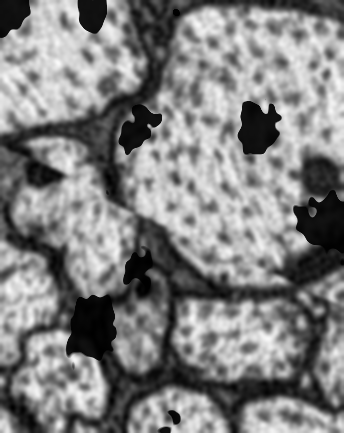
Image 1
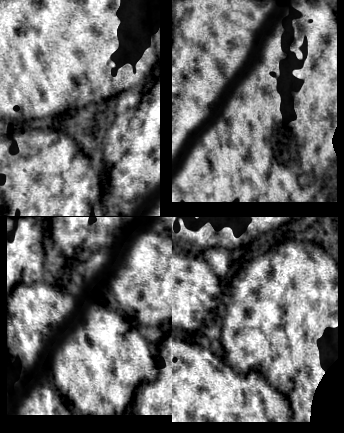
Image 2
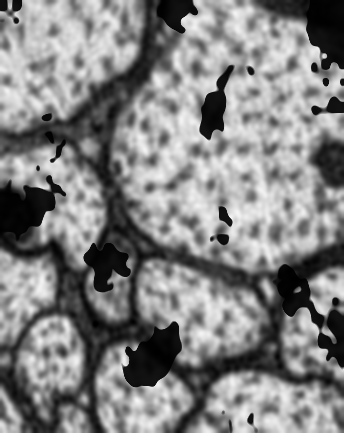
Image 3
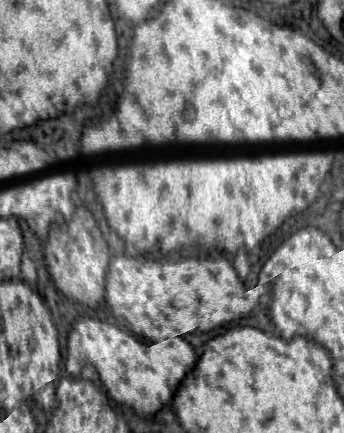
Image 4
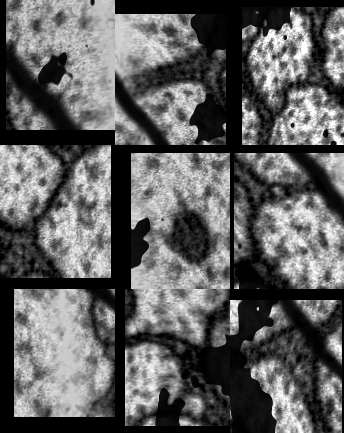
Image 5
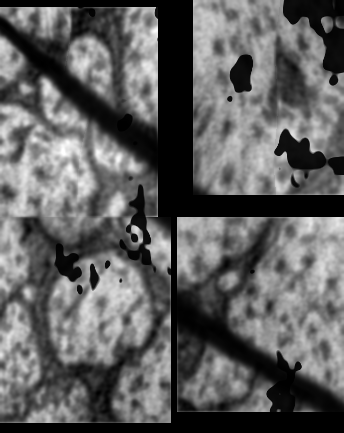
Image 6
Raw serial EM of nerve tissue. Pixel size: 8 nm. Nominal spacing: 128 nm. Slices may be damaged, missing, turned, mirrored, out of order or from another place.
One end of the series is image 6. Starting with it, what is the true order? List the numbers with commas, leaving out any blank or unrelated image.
6, 5, 4, 3, 2, 1

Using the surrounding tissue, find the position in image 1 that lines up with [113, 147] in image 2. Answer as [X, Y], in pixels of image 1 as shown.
[113, 141]

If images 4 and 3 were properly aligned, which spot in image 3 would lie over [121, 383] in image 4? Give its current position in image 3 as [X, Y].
[109, 409]

